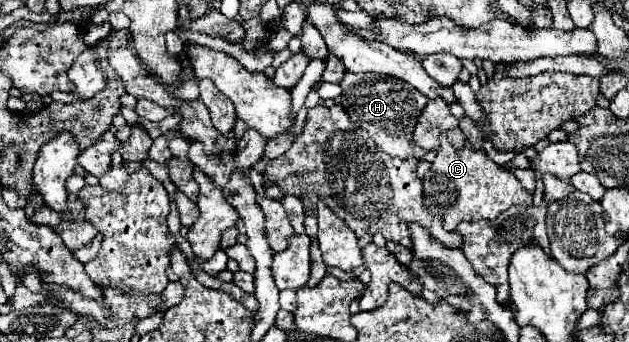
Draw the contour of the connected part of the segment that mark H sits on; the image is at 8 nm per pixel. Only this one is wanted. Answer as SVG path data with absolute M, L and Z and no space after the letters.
M346 73L342 83L342 95L340 95L340 105L348 111L350 119L366 129L370 133L370 137L374 139L374 143L384 149L388 155L406 159L406 157L416 157L420 159L426 151L422 147L416 147L416 143L412 141L412 131L414 125L418 121L420 111L424 109L424 105L428 103L428 99L416 91L410 83L404 83L400 79L392 79L392 77L384 77L384 75L354 75L354 73Z

